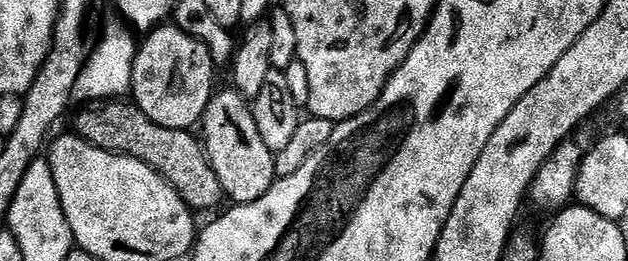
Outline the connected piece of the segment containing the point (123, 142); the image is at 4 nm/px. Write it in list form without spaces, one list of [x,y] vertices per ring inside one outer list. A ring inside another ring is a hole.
[[[102,101],[83,108],[76,117],[75,132],[90,144],[114,155],[130,155],[144,161],[178,191],[179,197],[195,212],[210,211],[224,196],[220,177],[212,169],[203,140],[193,130],[164,129],[156,125],[132,101]],[[195,135],[195,136],[194,136]]]

